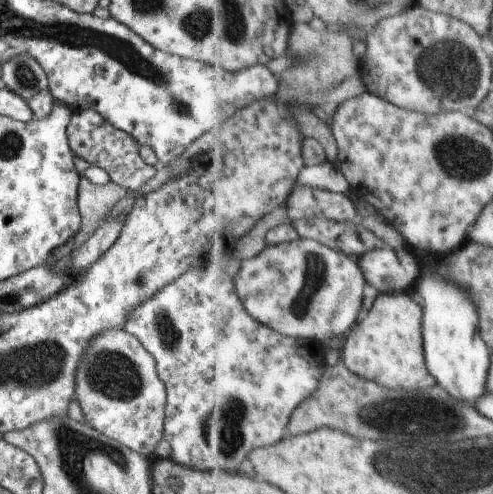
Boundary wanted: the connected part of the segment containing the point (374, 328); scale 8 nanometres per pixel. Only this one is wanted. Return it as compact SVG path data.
M408 292L380 293L374 308L370 310L366 322L358 323L352 332L346 336L343 344L343 361L365 379L372 379L382 386L393 389L406 389L409 391L428 390L439 383L435 374L427 363L427 347L424 336L423 307L412 298Z

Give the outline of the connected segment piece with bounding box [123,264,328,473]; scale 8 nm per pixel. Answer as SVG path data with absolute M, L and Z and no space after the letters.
M203 265L196 268L189 268L184 274L175 278L172 282L165 284L156 294L147 298L143 303L135 306L127 316L123 326L124 330L133 334L144 345L150 354L155 358L157 373L160 380L165 384L167 392L165 400L165 419L163 422L164 436L170 446L172 453L170 460L175 463L192 467L201 471L232 471L233 473L244 472L244 460L260 446L270 446L280 440L284 440L290 426L290 418L294 410L308 400L319 388L325 373L326 344L320 341L302 341L297 338L290 338L280 331L274 330L271 326L258 322L249 312L247 306L240 298L232 265Z

